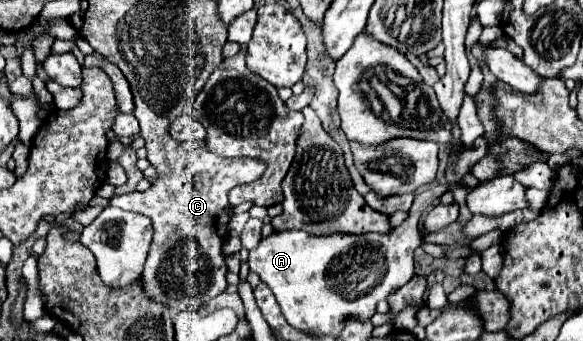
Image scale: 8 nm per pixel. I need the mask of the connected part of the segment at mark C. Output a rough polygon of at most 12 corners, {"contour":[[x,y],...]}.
{"contour":[[206,148],[110,206],[152,218],[142,272],[176,308],[226,290],[228,192],[266,164]]}

